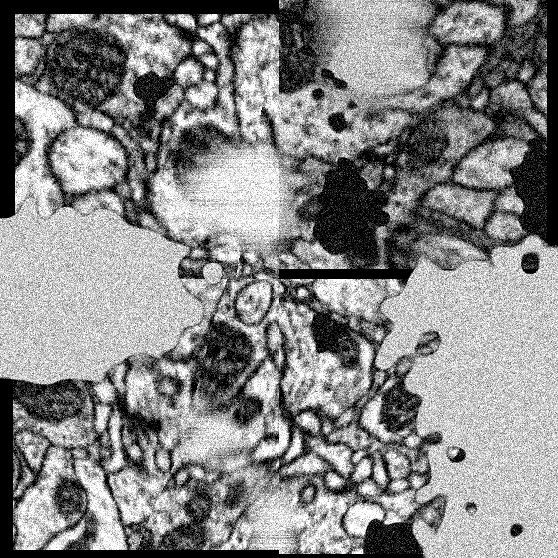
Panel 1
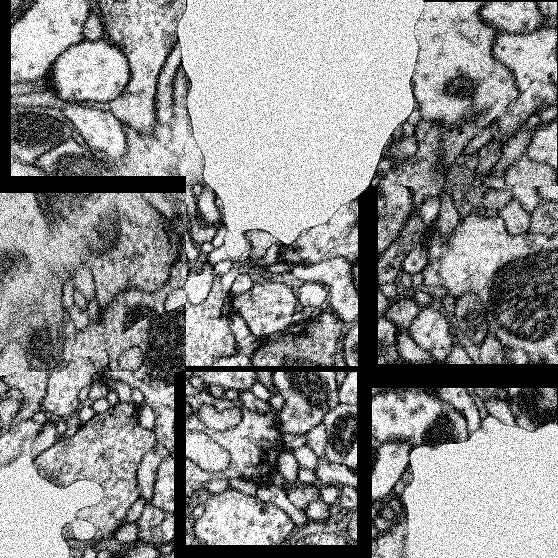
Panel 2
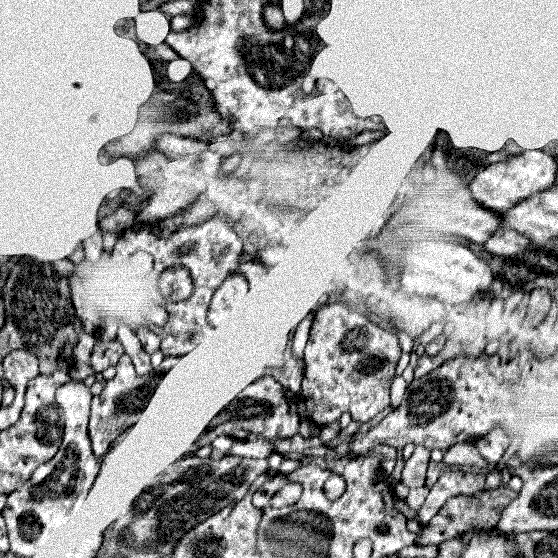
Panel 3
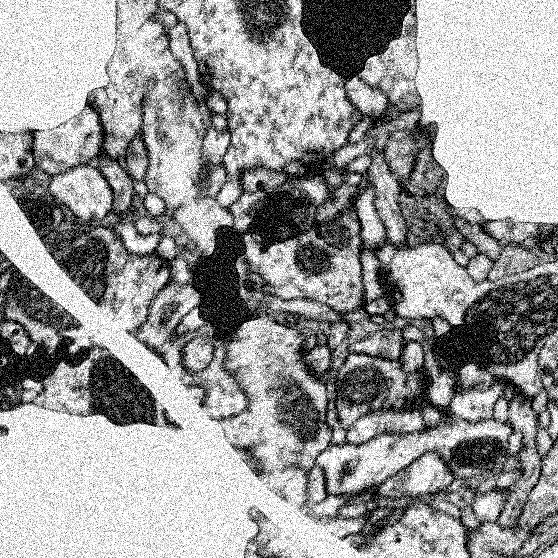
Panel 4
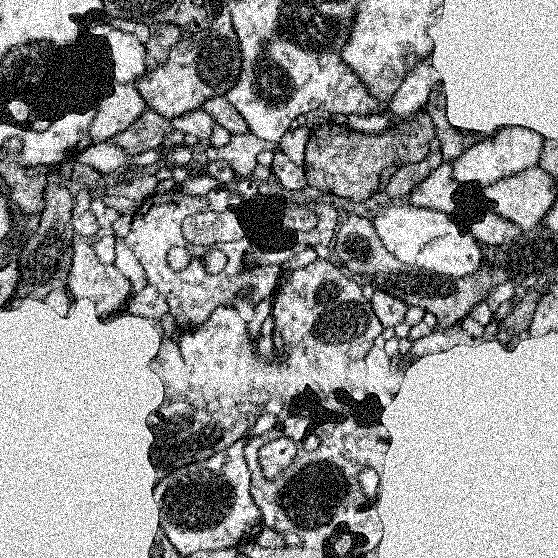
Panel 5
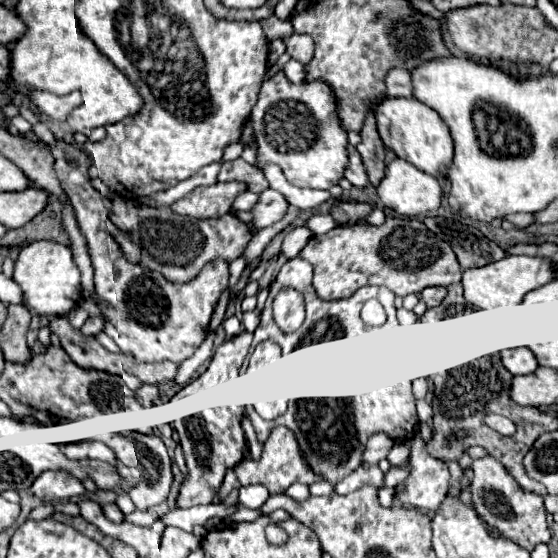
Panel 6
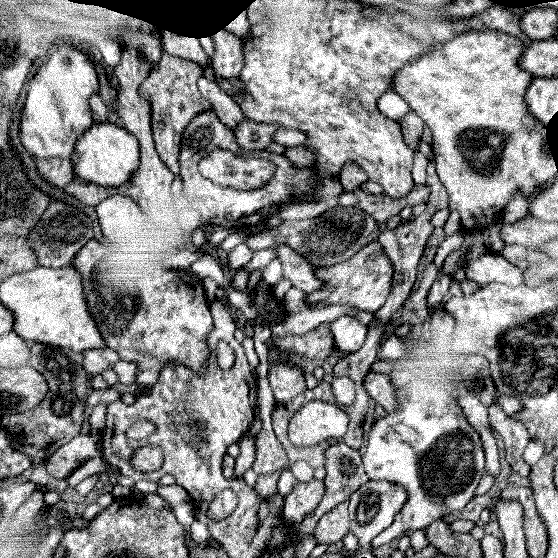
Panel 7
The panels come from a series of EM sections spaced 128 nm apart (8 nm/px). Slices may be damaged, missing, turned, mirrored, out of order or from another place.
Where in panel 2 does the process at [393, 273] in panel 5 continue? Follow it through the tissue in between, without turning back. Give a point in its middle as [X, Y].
[404, 310]

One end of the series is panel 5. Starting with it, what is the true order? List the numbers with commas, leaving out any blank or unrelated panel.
5, 3, 1, 6, 4, 2, 7

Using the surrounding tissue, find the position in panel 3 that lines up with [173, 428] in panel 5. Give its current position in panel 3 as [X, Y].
[180, 479]

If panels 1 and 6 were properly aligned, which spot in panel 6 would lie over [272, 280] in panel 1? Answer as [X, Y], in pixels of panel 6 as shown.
[266, 301]

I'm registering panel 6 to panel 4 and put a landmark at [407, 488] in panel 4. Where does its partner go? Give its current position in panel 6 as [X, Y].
[62, 498]

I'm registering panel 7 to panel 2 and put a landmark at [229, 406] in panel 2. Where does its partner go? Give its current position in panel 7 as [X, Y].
[270, 493]

